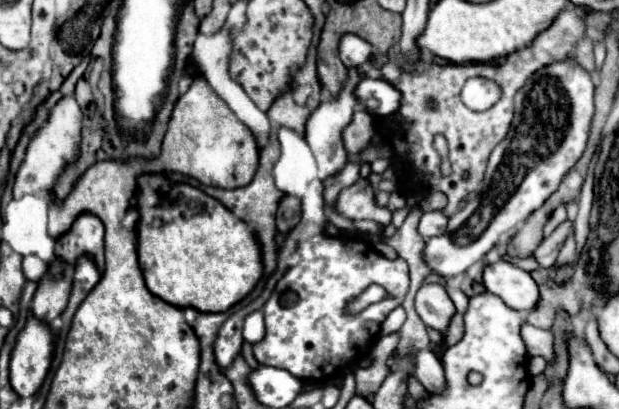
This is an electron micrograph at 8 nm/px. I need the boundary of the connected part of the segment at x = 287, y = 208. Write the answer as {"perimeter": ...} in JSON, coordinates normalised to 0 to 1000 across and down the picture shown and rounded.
{"perimeter":[[[460,479],[451,499],[447,518],[447,562],[464,572],[470,557],[477,557],[486,538],[486,494],[477,479]]]}

